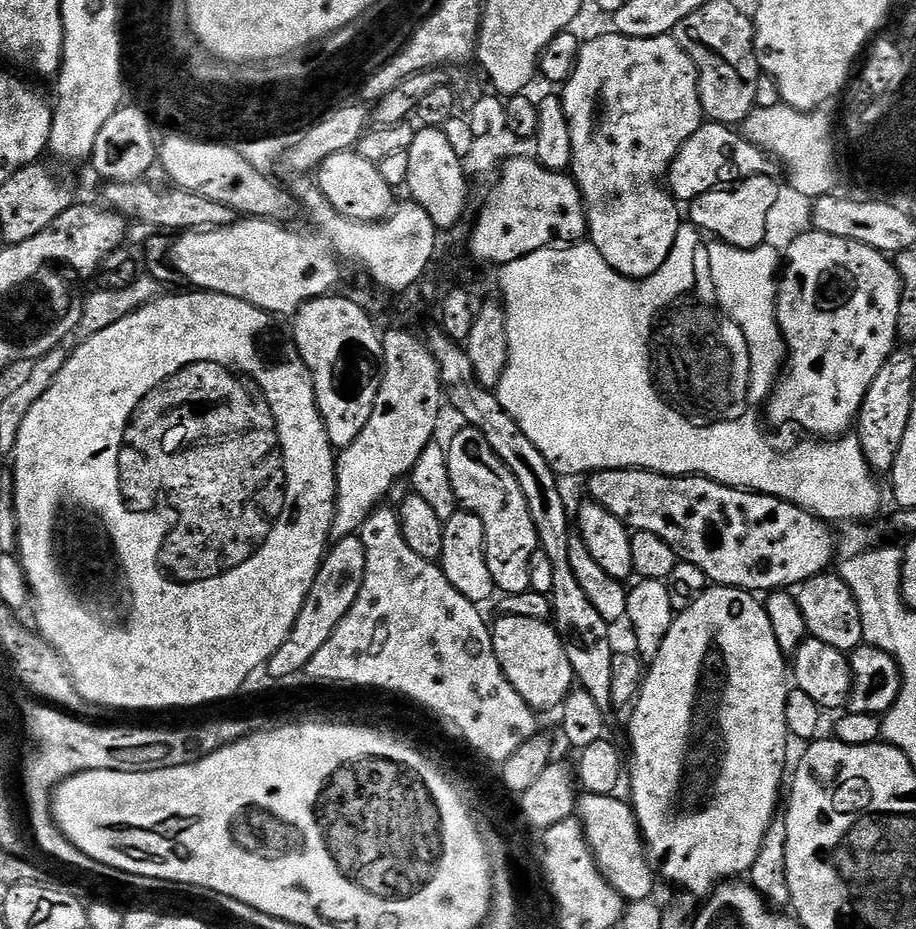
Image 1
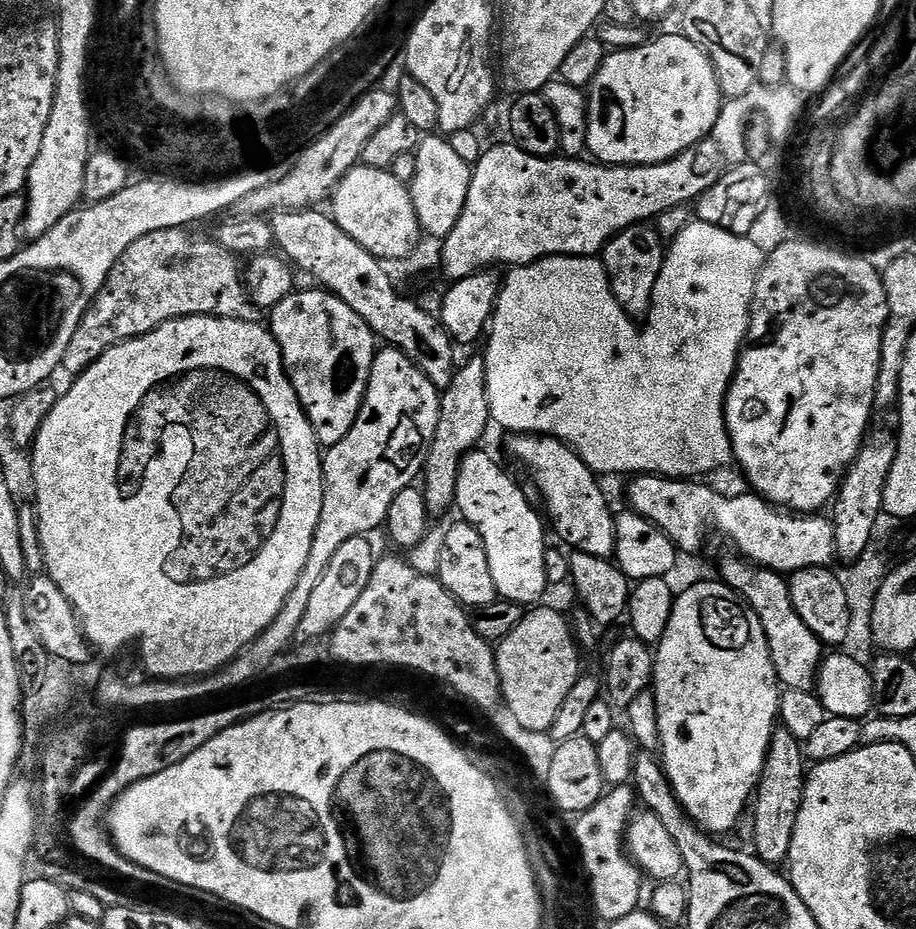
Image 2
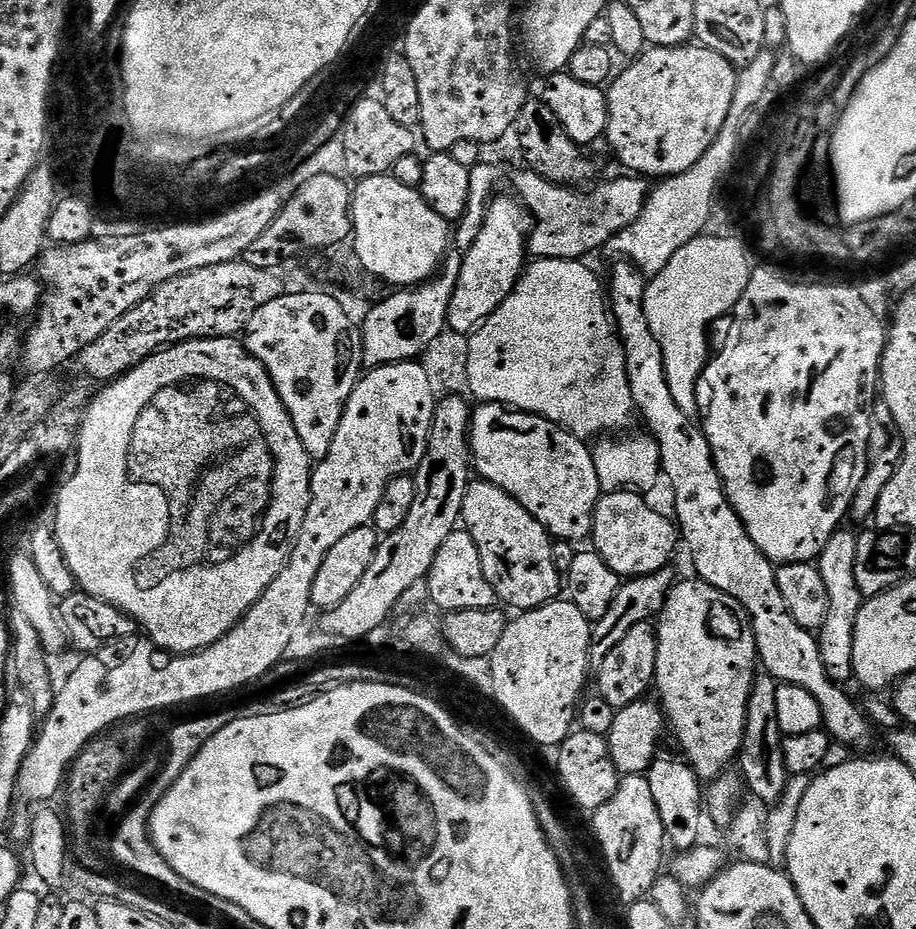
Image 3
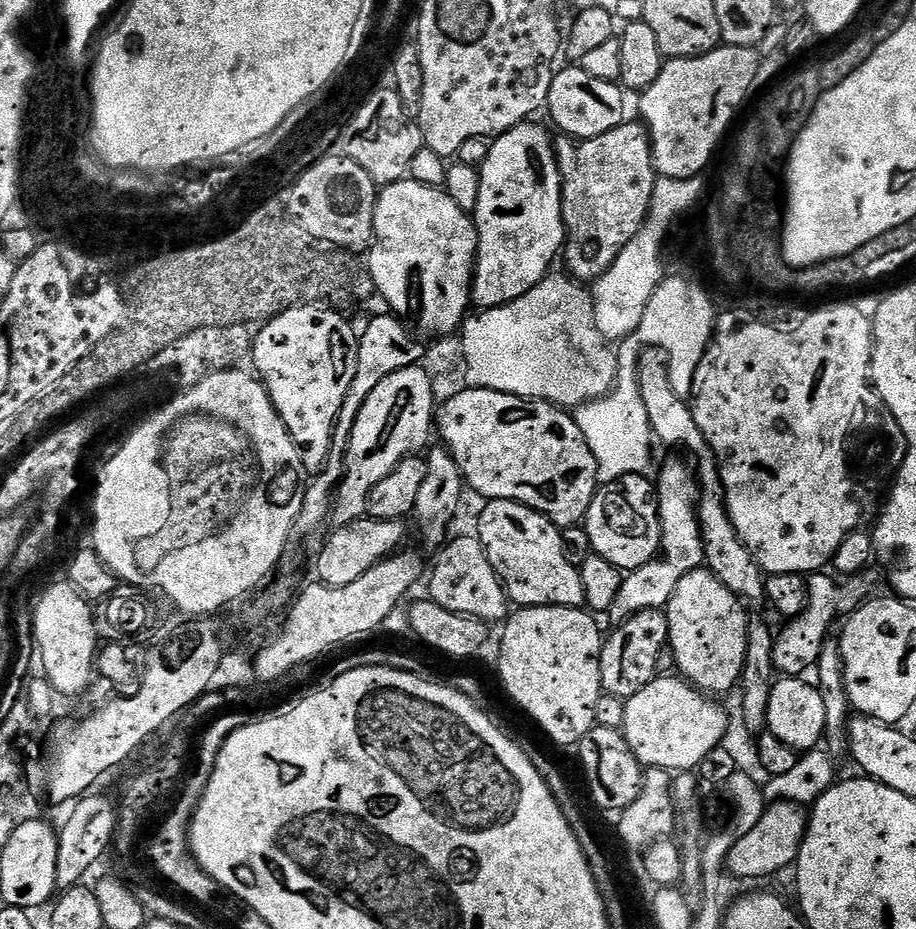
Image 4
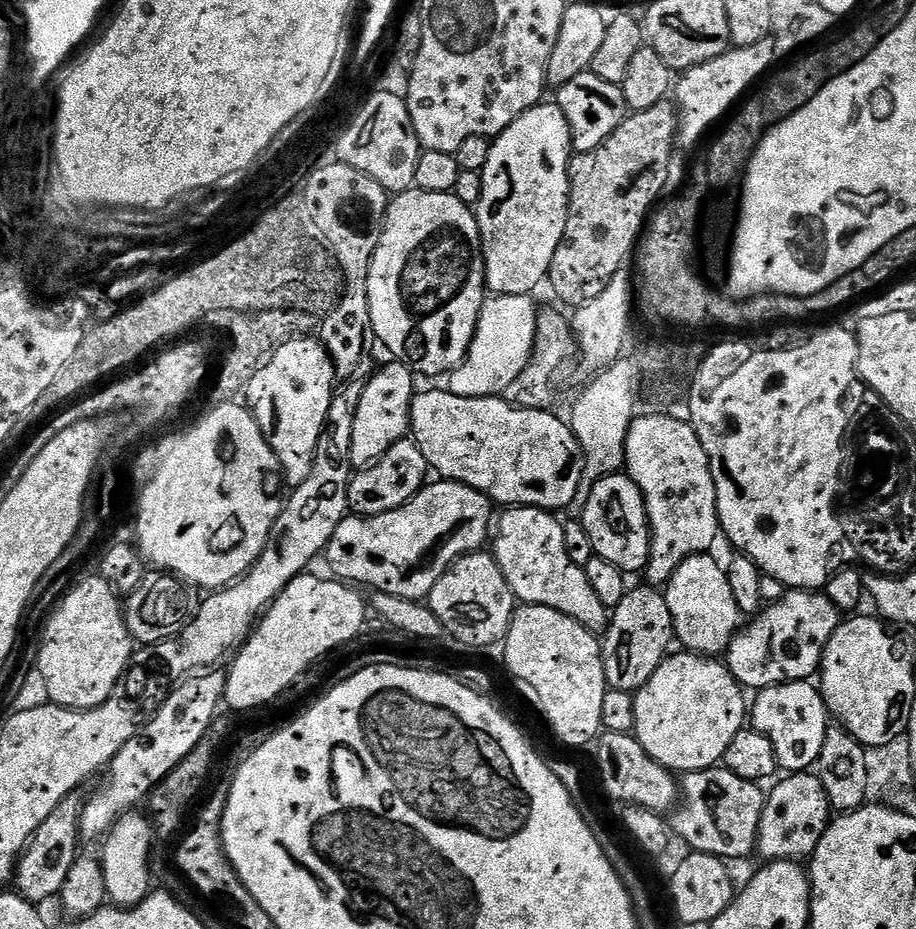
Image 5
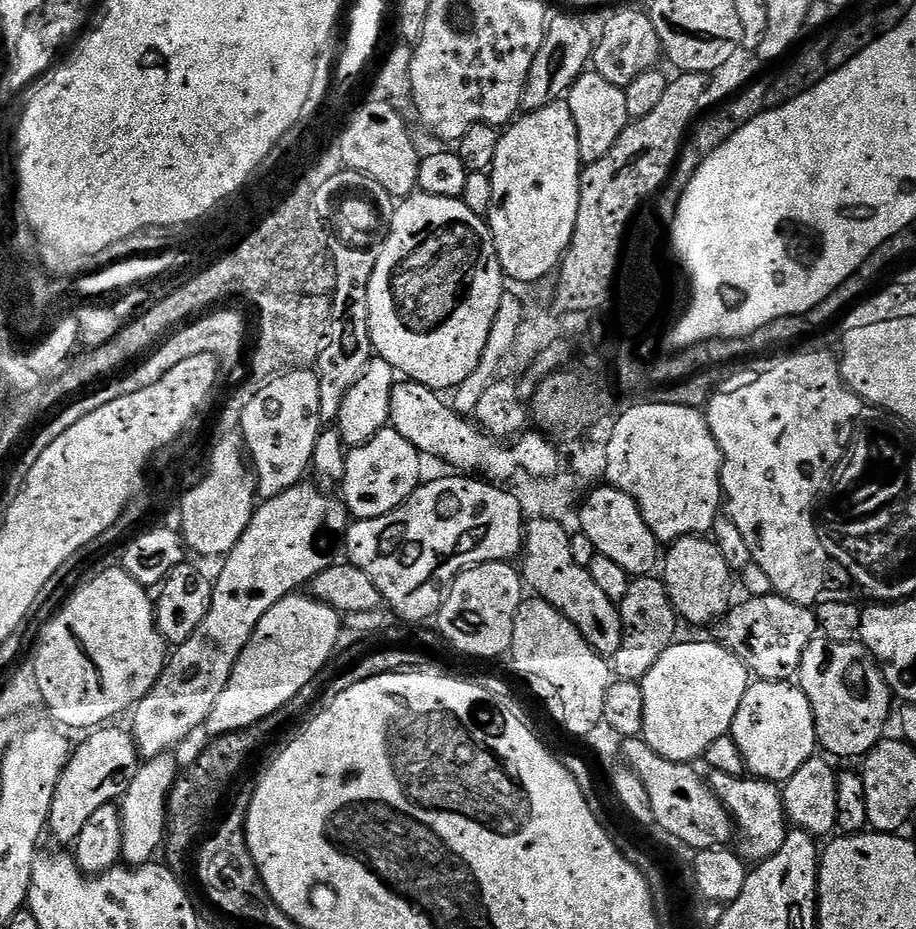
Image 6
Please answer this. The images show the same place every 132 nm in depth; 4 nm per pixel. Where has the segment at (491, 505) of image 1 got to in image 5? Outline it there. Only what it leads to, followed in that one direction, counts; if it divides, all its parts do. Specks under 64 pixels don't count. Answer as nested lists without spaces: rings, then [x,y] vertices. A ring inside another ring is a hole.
[[[508,506],[499,513],[494,524],[494,555],[510,590],[516,596],[521,605],[537,604],[538,606],[550,606],[550,610],[558,610],[574,622],[581,624],[587,632],[603,634],[608,631],[610,609],[605,606],[594,594],[590,582],[586,578],[583,568],[574,562],[570,562],[570,554],[566,554],[566,538],[564,537],[564,525],[558,519],[555,520],[551,511],[543,508],[525,508],[523,506]]]

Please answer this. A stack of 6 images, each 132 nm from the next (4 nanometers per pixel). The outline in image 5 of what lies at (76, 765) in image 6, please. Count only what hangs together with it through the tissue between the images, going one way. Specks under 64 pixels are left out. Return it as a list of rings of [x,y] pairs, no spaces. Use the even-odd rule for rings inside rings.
[[[73,794],[65,798],[46,818],[46,822],[38,826],[27,848],[20,854],[14,873],[14,888],[29,901],[37,902],[51,896],[59,896],[62,882],[66,882],[66,874],[70,874],[70,866],[74,866],[76,857],[81,851],[80,847],[82,847],[80,839],[82,800],[78,797],[79,795]]]

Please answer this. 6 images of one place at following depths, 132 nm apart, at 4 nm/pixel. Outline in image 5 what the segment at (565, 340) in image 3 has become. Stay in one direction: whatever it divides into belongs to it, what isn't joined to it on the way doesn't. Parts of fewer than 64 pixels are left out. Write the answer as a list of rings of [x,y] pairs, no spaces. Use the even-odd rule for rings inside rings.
[[[492,296],[485,299],[476,333],[468,356],[447,377],[447,391],[458,394],[462,398],[478,398],[479,396],[500,396],[508,386],[525,370],[532,360],[535,349],[537,305],[532,305],[533,297],[527,296]]]

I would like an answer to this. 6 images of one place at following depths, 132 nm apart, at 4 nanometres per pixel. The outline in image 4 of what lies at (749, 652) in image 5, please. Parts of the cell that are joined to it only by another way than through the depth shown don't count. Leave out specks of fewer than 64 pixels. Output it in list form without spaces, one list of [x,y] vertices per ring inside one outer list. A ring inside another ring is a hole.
[[[875,570],[859,572],[858,575],[847,581],[848,589],[844,589],[839,584],[841,581],[835,575],[832,575],[833,577],[824,575],[828,574],[812,574],[807,577],[808,602],[806,610],[802,610],[802,614],[791,617],[785,623],[788,625],[781,632],[775,633],[774,662],[777,673],[783,674],[785,677],[800,678],[815,669],[818,658],[822,654],[822,646],[830,639],[831,632],[828,631],[831,630],[832,623],[836,619],[839,621],[845,614],[851,613],[857,606],[865,603],[875,593],[872,591],[875,590],[876,583],[880,580],[880,576]]]

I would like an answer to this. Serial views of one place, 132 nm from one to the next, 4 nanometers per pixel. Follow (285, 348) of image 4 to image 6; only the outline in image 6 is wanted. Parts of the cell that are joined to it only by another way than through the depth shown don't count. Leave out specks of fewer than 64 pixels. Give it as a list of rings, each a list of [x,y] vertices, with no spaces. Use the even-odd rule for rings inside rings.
[[[308,368],[283,372],[246,402],[239,435],[244,438],[246,455],[256,473],[256,491],[261,501],[274,498],[290,486],[301,483],[312,468],[312,455],[322,431],[318,382],[320,377]]]

